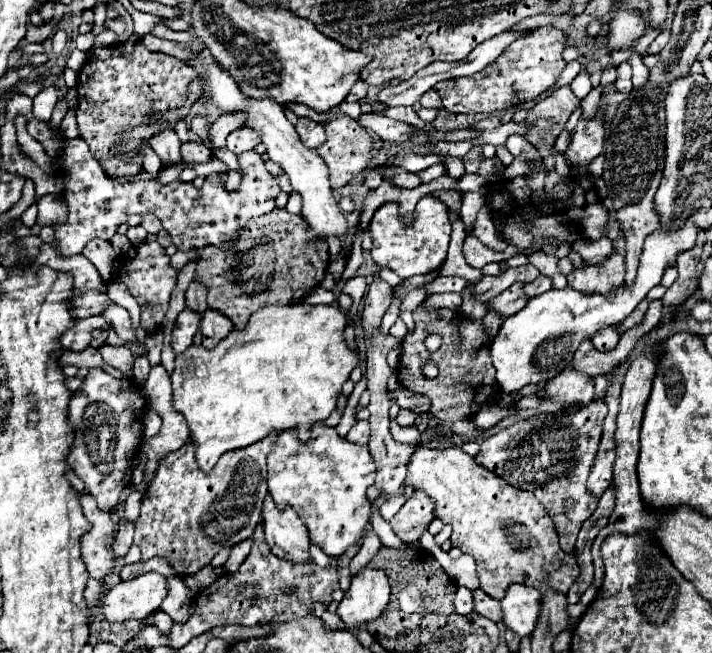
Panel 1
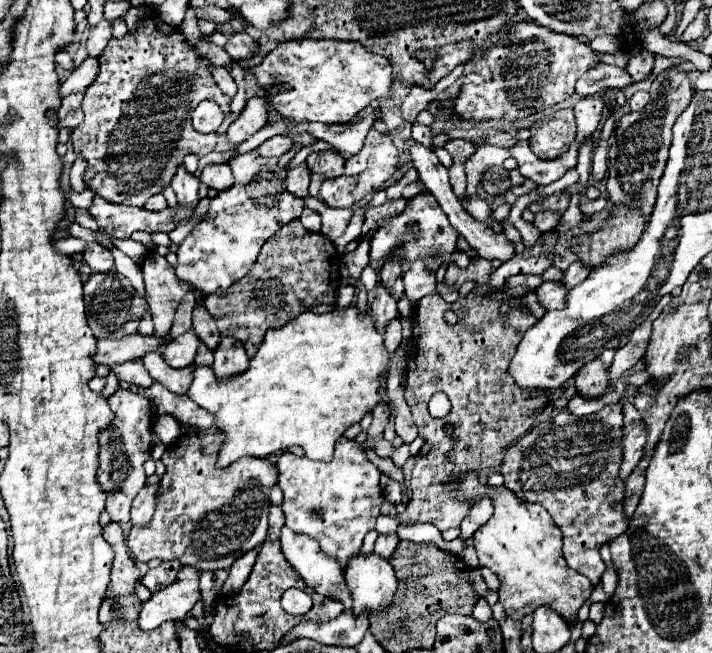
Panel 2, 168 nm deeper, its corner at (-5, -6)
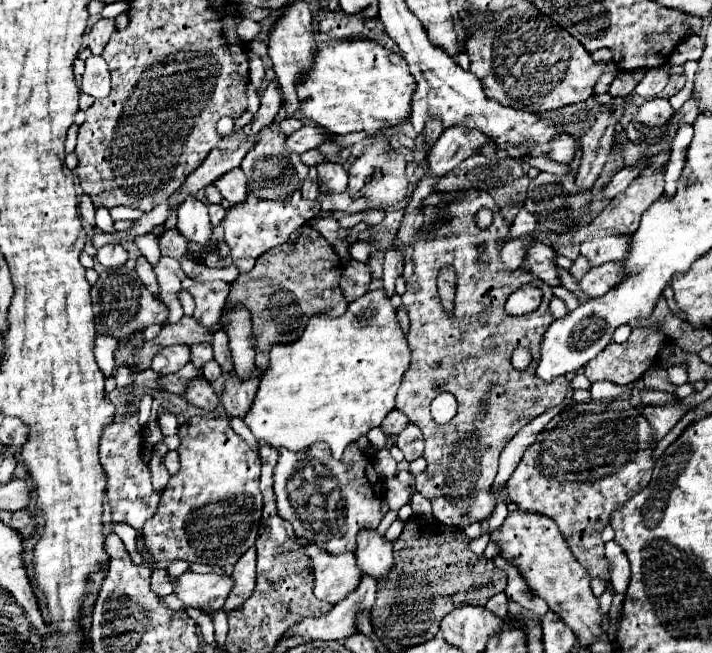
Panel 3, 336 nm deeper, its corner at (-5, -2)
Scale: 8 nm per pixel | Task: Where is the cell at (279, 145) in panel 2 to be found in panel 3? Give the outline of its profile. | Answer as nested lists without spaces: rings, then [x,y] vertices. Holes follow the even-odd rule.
[[[305,122],[305,126],[301,130],[297,130],[285,138],[285,144],[287,144],[287,152],[303,154],[311,148],[317,148],[323,140],[325,140],[325,132],[317,124]]]

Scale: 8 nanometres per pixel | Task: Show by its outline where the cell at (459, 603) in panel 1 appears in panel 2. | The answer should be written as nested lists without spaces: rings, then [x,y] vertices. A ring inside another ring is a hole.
[[[481,598],[477,604],[475,604],[475,610],[473,610],[473,616],[479,620],[479,622],[487,622],[491,618],[491,606],[487,604],[485,598]]]

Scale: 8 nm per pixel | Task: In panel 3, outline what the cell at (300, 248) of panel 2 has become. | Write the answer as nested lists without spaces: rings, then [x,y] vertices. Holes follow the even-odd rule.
[[[305,226],[299,240],[281,244],[271,252],[257,258],[255,268],[249,274],[241,274],[227,296],[227,310],[247,308],[251,312],[253,340],[255,340],[255,364],[259,370],[269,364],[269,348],[277,342],[293,342],[305,330],[309,316],[317,312],[335,312],[341,316],[347,308],[343,292],[339,292],[341,258],[333,246],[311,226]]]

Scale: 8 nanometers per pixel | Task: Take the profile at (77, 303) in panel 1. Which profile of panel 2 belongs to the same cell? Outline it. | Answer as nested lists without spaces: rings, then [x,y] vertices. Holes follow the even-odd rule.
[[[99,272],[91,274],[91,278],[85,282],[85,312],[95,338],[121,340],[137,332],[143,314],[147,312],[147,302],[143,296],[137,294],[137,290],[125,276],[117,272]]]

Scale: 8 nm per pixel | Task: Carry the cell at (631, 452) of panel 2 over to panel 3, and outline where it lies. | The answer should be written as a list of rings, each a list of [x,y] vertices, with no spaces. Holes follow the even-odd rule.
[[[639,406],[639,410],[643,412],[643,416],[647,416],[655,442],[659,442],[685,414],[685,410],[681,408],[665,408],[665,406]]]

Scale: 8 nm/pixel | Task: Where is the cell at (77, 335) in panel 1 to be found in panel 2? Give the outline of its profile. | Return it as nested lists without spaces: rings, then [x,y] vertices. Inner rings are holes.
[[[143,334],[127,336],[127,340],[97,340],[95,362],[105,366],[115,366],[129,360],[137,360],[149,352],[155,352],[163,342],[165,342],[163,338],[143,336]]]

